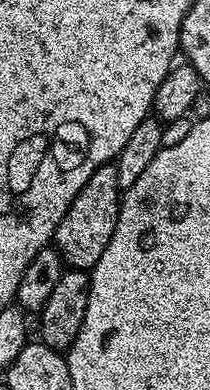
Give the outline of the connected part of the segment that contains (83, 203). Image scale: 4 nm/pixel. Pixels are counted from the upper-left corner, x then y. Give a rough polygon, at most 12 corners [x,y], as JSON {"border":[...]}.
{"border":[[97,167],[53,238],[64,266],[88,271],[113,239],[117,167]]}

